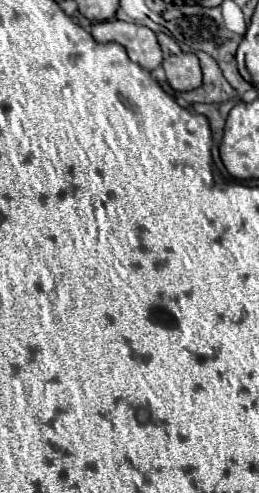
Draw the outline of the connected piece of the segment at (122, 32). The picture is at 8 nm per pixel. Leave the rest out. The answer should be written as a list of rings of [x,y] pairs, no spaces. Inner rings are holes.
[[[112,18],[106,22],[96,22],[92,26],[92,36],[96,42],[122,44],[128,50],[130,60],[148,72],[162,64],[162,48],[156,40],[156,34],[146,26]]]

